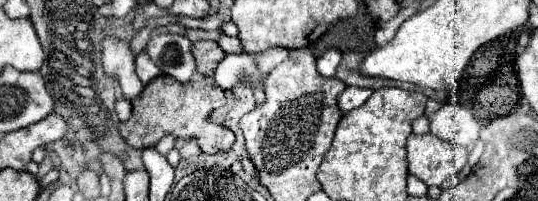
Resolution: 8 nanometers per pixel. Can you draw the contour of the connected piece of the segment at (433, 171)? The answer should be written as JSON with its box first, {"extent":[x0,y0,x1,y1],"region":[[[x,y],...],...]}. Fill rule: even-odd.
{"extent":[407,133,469,185],"region":[[[431,133],[409,135],[407,139],[409,173],[419,177],[425,185],[443,185],[463,171],[467,159],[469,151],[465,147],[447,143]]]}

